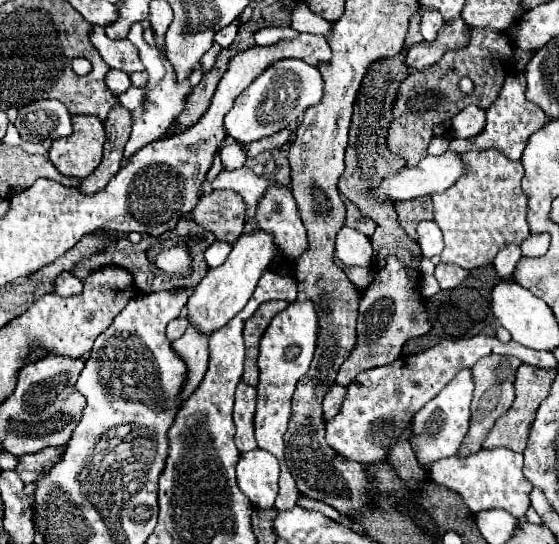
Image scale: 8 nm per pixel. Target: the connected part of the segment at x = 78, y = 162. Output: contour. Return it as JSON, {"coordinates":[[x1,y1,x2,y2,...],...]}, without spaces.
{"coordinates":[[79,114,73,116,73,134,57,138,53,142,49,150,49,160,61,174,85,178,99,166,103,144,103,122,99,118]]}

